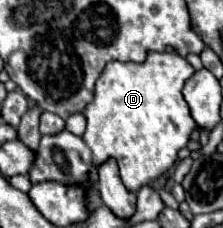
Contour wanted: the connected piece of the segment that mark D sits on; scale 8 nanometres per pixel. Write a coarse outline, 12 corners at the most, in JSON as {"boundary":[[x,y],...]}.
{"boundary":[[178,53],[110,61],[82,139],[130,191],[190,141],[194,67]]}

